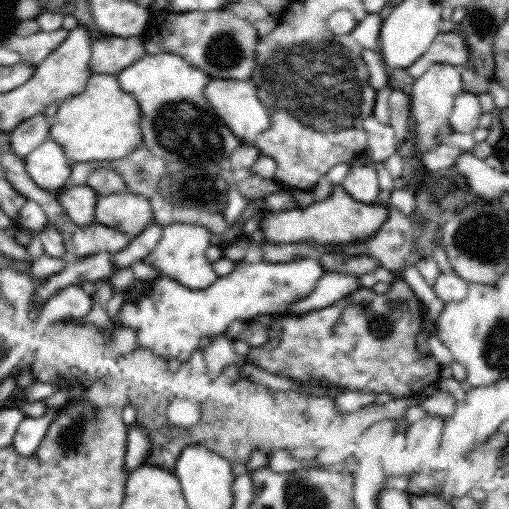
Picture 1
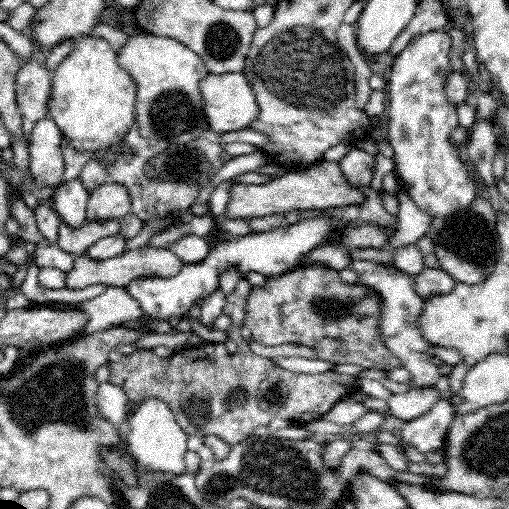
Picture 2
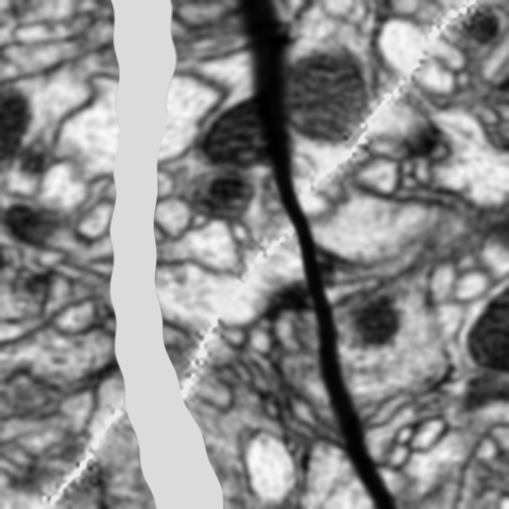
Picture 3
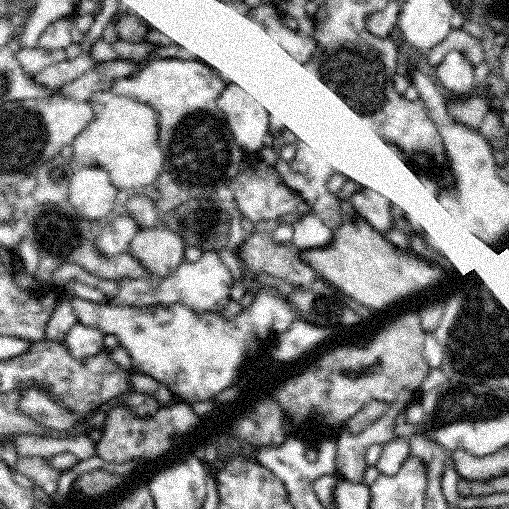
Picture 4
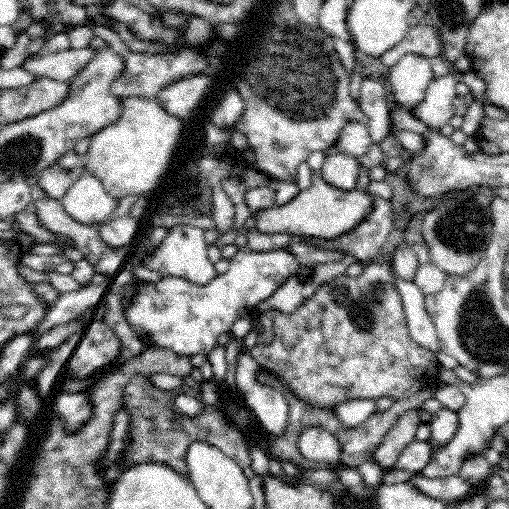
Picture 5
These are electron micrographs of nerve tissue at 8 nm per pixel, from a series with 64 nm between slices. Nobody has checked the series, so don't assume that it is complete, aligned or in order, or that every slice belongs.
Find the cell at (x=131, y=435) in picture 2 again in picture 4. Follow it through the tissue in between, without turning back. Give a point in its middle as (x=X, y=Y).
(x=175, y=479)

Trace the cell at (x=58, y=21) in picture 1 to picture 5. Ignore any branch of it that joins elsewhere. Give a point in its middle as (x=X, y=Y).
(x=81, y=38)

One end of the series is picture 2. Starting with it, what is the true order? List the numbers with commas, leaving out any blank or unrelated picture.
2, 1, 5, 3, 4

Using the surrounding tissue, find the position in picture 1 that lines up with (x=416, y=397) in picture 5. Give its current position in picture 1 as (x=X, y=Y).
(x=408, y=403)

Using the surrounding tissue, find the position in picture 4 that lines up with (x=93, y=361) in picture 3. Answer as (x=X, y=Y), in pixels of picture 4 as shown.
(x=102, y=386)

